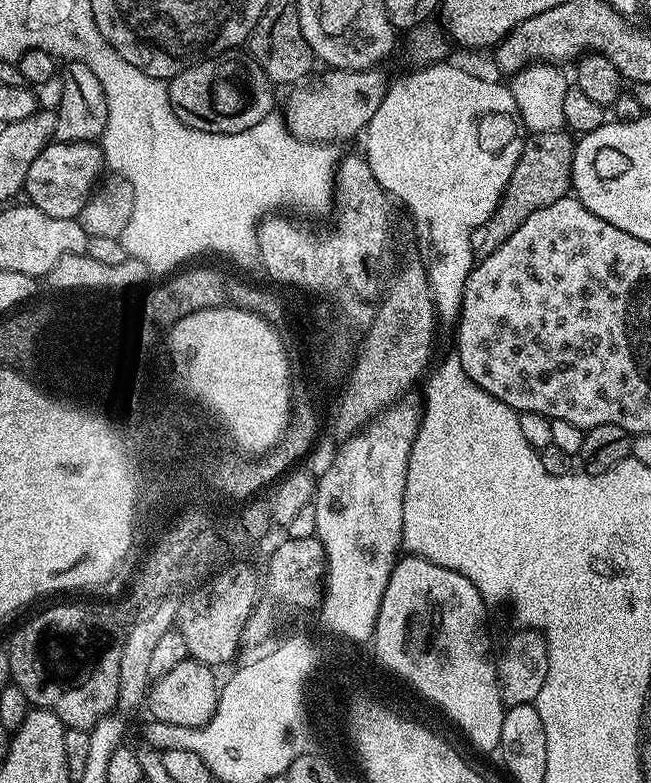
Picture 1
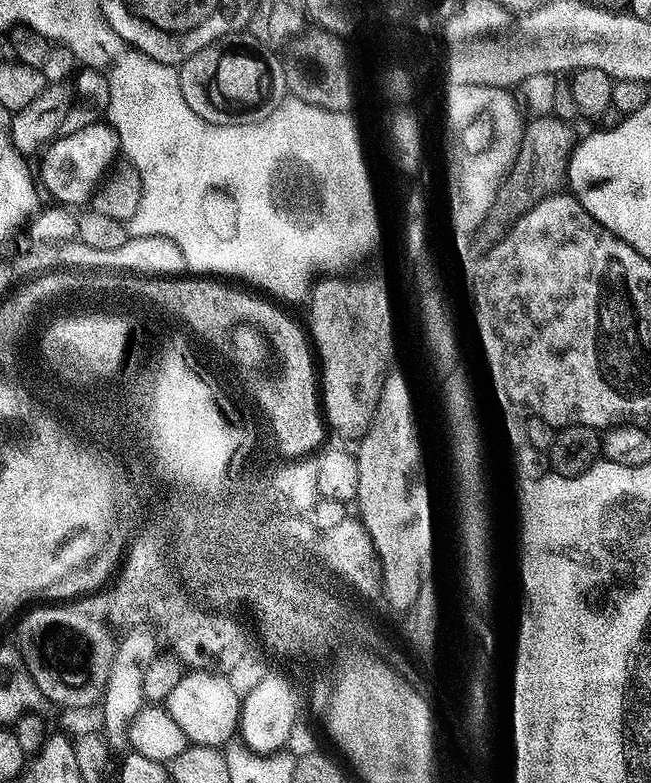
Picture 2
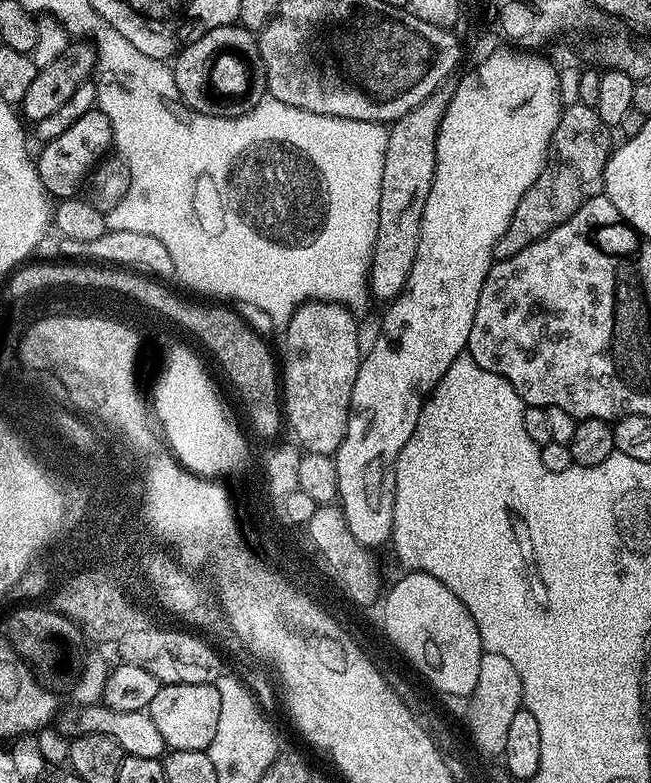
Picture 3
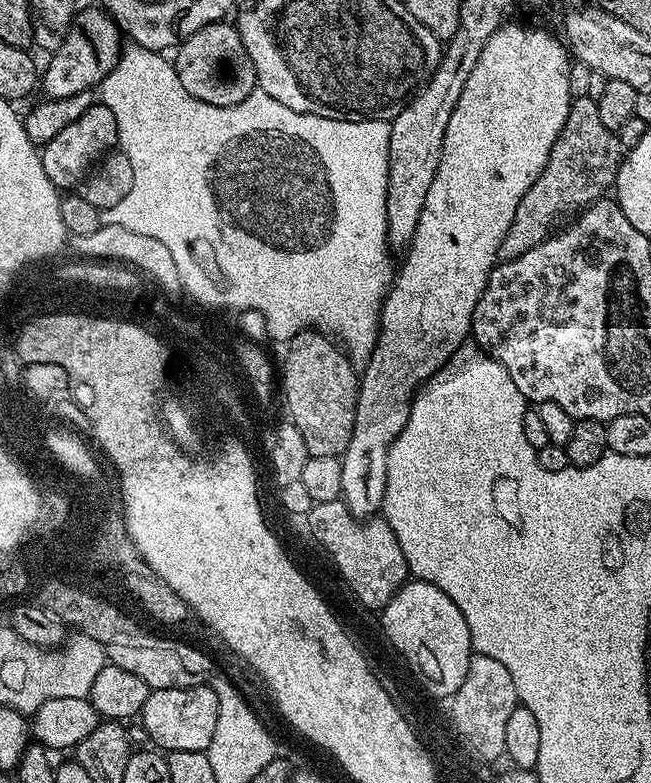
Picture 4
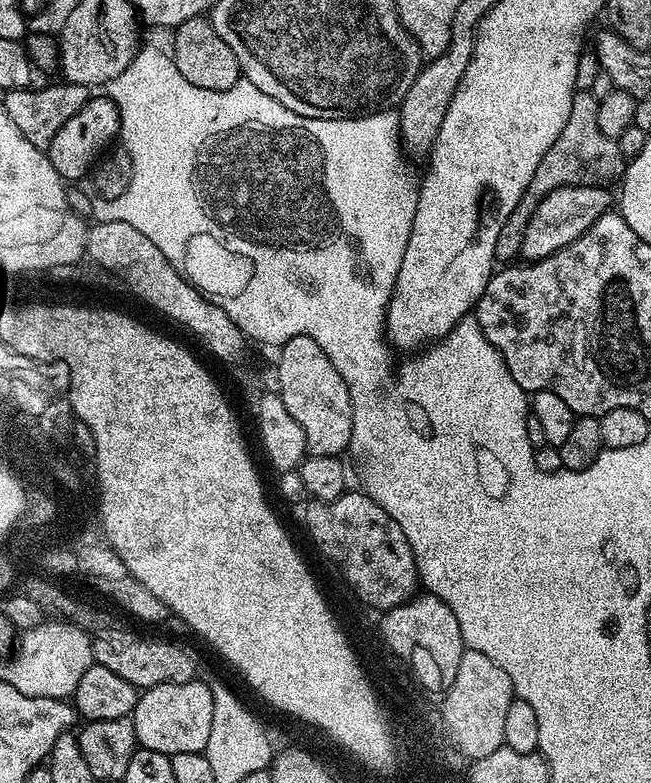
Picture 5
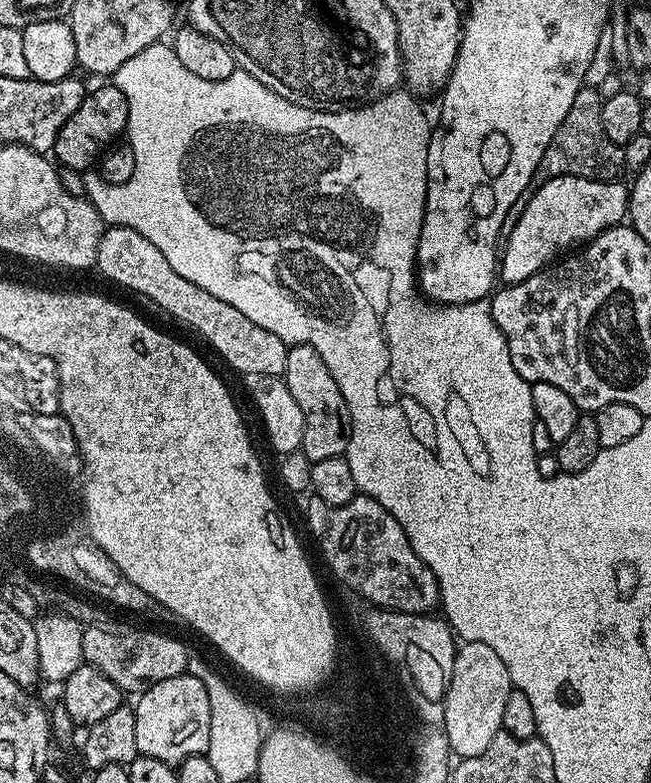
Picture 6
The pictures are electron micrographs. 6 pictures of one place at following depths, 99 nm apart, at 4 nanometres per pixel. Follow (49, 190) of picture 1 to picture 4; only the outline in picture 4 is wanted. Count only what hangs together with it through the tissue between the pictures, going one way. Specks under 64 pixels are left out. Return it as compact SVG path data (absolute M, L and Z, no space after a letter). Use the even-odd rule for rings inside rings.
M94 102L66 130L61 130L55 138L43 145L40 161L46 170L46 178L58 190L72 190L96 167L105 154L113 151L118 144L118 122L112 111L103 102Z

